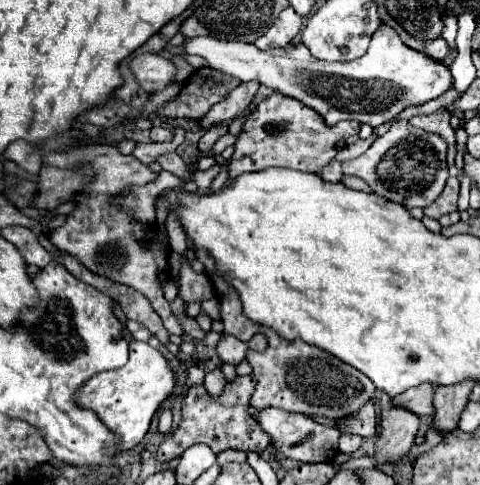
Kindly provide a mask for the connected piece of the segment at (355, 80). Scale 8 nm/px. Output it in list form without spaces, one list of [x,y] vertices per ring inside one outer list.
[[[380,25],[374,31],[368,51],[356,61],[326,63],[316,59],[302,43],[260,51],[250,43],[222,41],[214,37],[186,39],[184,51],[204,57],[208,65],[220,73],[240,81],[258,81],[302,101],[322,115],[328,125],[336,125],[342,119],[356,119],[358,123],[378,127],[394,119],[402,109],[436,99],[452,87],[452,73],[444,63],[406,47],[398,33],[388,25]]]

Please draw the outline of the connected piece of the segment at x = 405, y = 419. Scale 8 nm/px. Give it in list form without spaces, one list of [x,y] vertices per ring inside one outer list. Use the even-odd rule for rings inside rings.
[[[380,393],[378,401],[382,413],[380,413],[380,431],[374,443],[372,457],[378,463],[398,463],[402,455],[410,451],[420,419],[406,409],[392,407],[390,397],[386,393]]]

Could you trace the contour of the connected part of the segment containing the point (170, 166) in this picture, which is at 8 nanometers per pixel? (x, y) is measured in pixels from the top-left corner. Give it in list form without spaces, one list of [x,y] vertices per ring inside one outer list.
[[[168,153],[168,155],[162,155],[158,159],[158,163],[162,165],[164,171],[170,171],[172,175],[180,177],[184,183],[188,183],[192,179],[192,173],[190,173],[190,167],[176,155],[176,153]]]

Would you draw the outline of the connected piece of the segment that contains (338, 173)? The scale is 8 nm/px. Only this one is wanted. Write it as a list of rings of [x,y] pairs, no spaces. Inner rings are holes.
[[[336,159],[322,169],[322,179],[328,183],[340,183],[342,181],[342,167]]]

